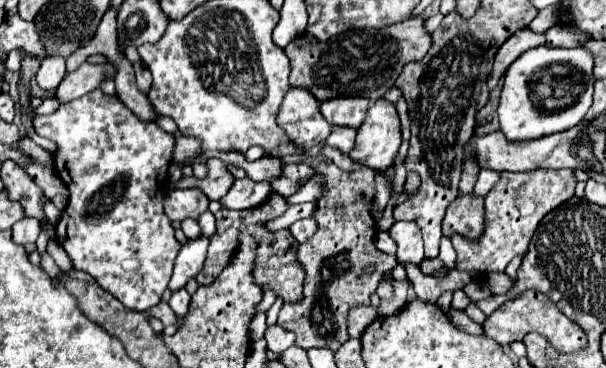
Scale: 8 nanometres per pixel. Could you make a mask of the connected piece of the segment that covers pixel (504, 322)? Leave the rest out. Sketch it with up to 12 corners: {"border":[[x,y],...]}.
{"border":[[524,290],[484,322],[502,346],[538,332],[560,352],[586,346],[582,328],[540,290]]}

